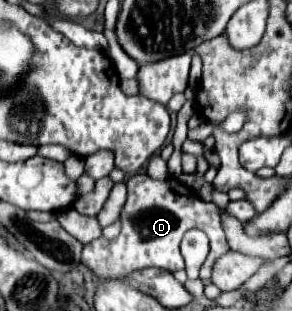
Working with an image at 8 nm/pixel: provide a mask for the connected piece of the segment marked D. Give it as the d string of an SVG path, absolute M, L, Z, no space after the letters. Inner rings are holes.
M135 174L127 180L127 202L121 210L121 234L115 240L95 240L83 248L81 262L87 264L95 274L131 274L143 268L163 268L169 272L181 270L183 256L179 252L179 244L183 234L189 228L199 228L209 236L211 252L201 268L201 280L211 280L213 262L219 260L225 252L229 252L229 244L225 238L221 210L213 202L201 200L191 188L187 188L177 178L167 180L151 180L147 174Z

